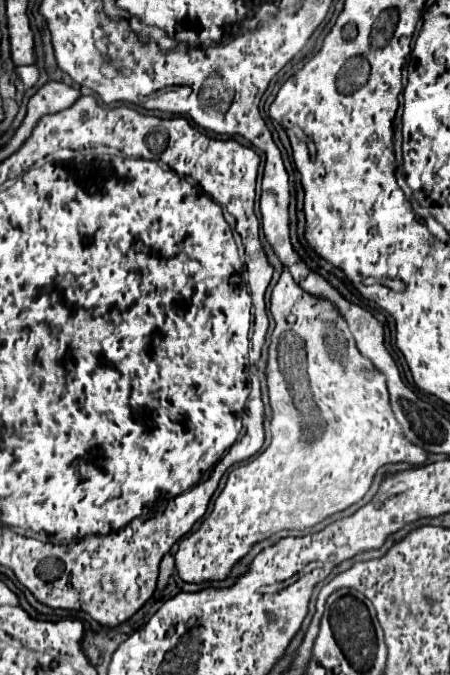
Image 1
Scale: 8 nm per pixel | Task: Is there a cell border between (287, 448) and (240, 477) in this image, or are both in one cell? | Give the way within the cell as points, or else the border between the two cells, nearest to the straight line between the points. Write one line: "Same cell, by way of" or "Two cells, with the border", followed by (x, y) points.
Same cell, by way of (267, 469)

